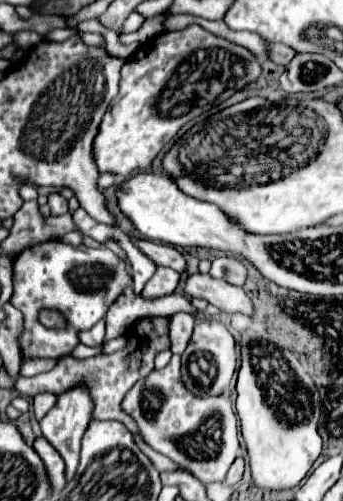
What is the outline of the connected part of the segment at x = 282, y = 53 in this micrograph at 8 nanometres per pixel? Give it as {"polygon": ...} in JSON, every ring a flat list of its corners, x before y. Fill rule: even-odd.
{"polygon":[[266,43,266,47,268,47,268,59,276,65,288,65,292,57,296,55,292,47,282,45,282,43]]}

